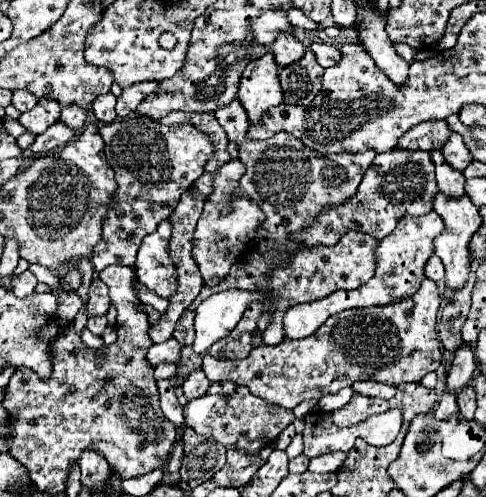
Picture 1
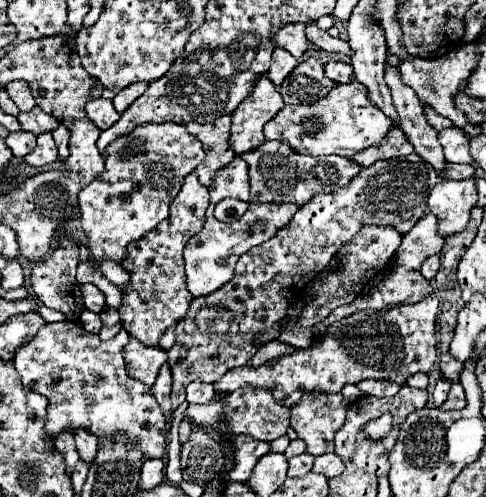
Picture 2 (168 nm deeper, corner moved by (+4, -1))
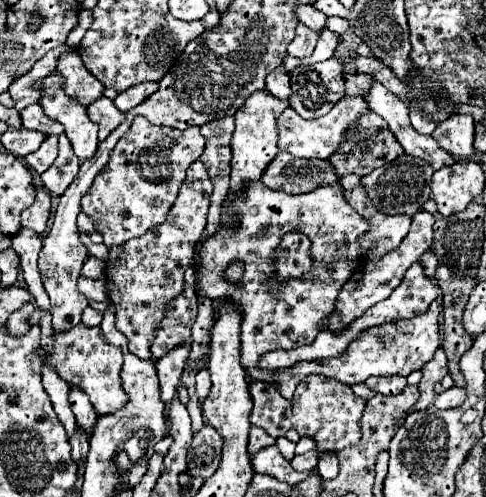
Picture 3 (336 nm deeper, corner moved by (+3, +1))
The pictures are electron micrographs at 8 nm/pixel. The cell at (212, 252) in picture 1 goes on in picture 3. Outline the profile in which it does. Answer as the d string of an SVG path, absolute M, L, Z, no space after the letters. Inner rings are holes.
M248 181L232 201L226 199L222 203L220 219L222 221L216 233L200 243L200 251L196 251L198 289L204 297L212 300L232 297L240 303L244 313L240 357L246 367L246 377L248 381L260 379L272 383L272 371L258 369L260 355L272 349L294 349L316 339L322 331L318 325L320 319L334 313L340 287L350 279L360 263L360 249L356 241L364 231L368 231L368 221L348 205L340 183L324 185L304 195L288 195L264 187L260 181ZM288 231L304 231L308 235L312 241L314 265L308 275L292 279L284 285L274 279L272 263L274 249ZM236 261L244 265L244 275L240 281L230 283L224 279L224 271Z

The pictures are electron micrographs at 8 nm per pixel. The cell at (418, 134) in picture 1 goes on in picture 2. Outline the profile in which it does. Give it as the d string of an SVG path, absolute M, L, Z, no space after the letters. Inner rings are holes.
M391 127L391 133L387 133L387 137L383 137L379 145L371 145L371 149L363 149L363 153L355 153L355 157L349 157L349 159L355 161L357 165L369 167L381 159L395 159L411 153L413 153L413 147L407 141L405 133L399 127Z

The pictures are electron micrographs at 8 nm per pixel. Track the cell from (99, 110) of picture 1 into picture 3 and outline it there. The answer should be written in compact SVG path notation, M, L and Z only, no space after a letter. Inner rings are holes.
M100 97L98 101L90 103L86 109L88 109L88 117L100 127L98 131L100 141L106 139L110 131L114 131L124 121L124 113L118 111L114 101L110 101L108 97Z

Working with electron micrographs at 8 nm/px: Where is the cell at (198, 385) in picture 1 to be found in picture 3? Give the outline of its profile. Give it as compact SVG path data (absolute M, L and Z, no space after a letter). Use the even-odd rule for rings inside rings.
M202 369L196 375L196 395L200 401L208 397L208 387L210 387L210 375L208 375L208 369Z

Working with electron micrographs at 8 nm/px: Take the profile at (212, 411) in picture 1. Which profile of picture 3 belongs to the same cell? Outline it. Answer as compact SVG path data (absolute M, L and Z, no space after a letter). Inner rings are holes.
M252 381L248 385L248 391L254 403L252 413L250 413L250 423L256 427L262 427L274 439L286 435L286 431L292 427L290 401L284 399L272 385L264 381Z

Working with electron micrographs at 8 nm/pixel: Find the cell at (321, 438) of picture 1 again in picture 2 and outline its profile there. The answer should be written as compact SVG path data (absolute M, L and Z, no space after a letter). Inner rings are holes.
M307 393L307 397L301 397L289 411L291 411L291 427L297 431L299 439L305 441L307 453L311 455L323 455L331 453L335 449L333 437L343 427L345 413L347 413L349 401L341 393Z

